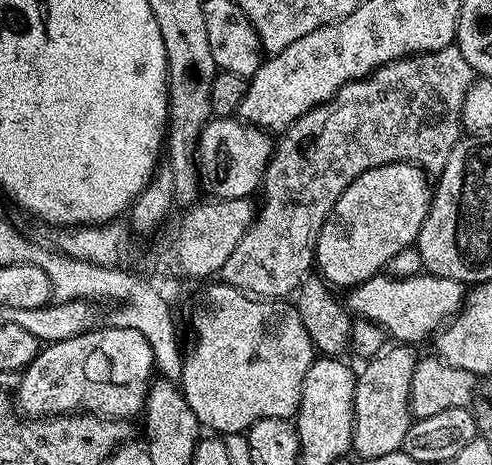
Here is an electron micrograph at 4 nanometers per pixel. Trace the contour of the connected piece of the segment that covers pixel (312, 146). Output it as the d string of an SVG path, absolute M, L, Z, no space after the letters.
M453 43L429 53L414 53L410 57L400 57L396 61L386 63L368 76L343 85L326 103L306 111L306 115L302 115L293 125L289 125L287 129L283 130L275 142L272 158L268 160L262 182L264 198L261 199L260 205L258 201L258 208L255 210L252 222L248 224L248 230L244 232L242 239L238 239L238 247L234 247L230 259L226 259L226 263L220 268L219 276L222 278L223 284L233 285L241 293L249 294L257 299L284 299L295 294L301 281L309 276L310 270L313 268L316 256L316 240L320 234L322 223L330 215L338 195L342 195L342 191L346 191L346 187L350 187L350 183L354 183L354 179L358 179L358 175L362 175L362 171L368 171L379 165L394 163L395 161L411 161L413 165L419 165L429 175L438 175L444 170L446 159L450 159L450 151L454 151L454 147L460 142L462 136L460 112L466 91L471 87L473 80L474 74L470 63L466 63L462 51Z

